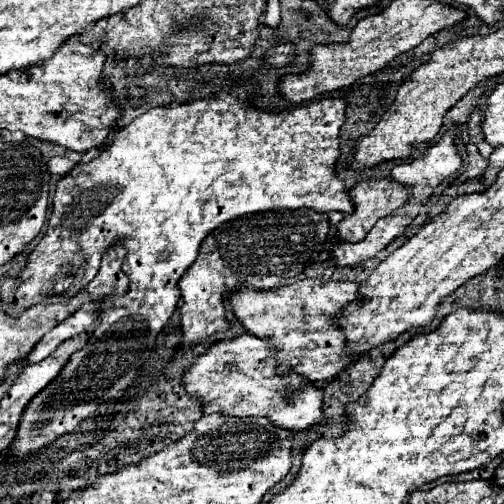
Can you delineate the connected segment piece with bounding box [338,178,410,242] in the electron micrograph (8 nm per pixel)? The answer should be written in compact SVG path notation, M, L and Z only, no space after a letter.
M388 178L388 182L358 182L350 190L350 198L356 202L356 210L338 224L340 242L364 240L376 220L392 214L396 208L408 202L410 190L394 178Z

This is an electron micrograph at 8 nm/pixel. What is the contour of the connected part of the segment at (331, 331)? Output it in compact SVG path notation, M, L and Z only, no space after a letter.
M316 278L298 280L288 286L278 286L272 290L248 290L240 286L230 294L230 306L234 316L252 336L270 342L276 350L278 372L294 370L306 376L308 382L324 382L338 376L348 364L346 344L338 328L338 312L358 300L358 284L354 282L318 282Z

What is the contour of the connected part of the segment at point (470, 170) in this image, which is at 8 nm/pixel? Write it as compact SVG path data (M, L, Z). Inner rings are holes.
M468 144L468 158L466 158L466 170L460 174L458 180L454 180L452 184L458 184L466 178L480 178L484 172L486 172L486 166L488 166L488 160L485 160L478 154L478 148L474 144Z

